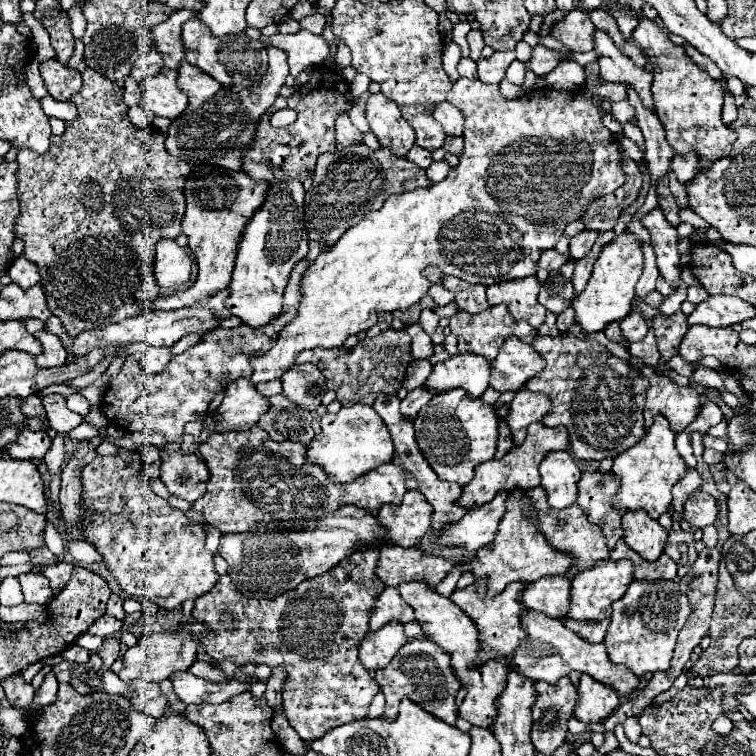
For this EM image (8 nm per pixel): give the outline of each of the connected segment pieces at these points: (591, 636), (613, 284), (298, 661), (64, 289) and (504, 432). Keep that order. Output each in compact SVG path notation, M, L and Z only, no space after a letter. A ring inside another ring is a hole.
M609 618L601 620L601 622L573 622L573 620L565 620L565 624L575 630L579 636L583 636L585 640L591 640L593 644L603 642L607 626L609 626Z
M623 232L619 238L615 238L615 242L603 248L603 252L599 254L593 266L593 274L587 288L581 294L577 294L573 300L575 324L581 328L583 334L603 332L607 324L619 322L631 312L635 284L641 276L641 270L643 270L643 252L633 234Z
M363 548L347 556L341 564L331 568L331 572L325 572L323 576L315 576L299 584L295 590L285 592L273 600L251 600L245 598L225 576L219 576L215 588L211 592L205 592L195 600L195 606L191 610L193 622L205 624L205 634L195 634L195 638L203 644L205 652L213 656L215 660L231 658L237 666L239 664L267 664L267 666L283 666L287 672L287 680L283 684L283 710L289 720L289 724L295 728L301 740L311 742L323 736L325 732L349 724L353 720L361 720L369 712L369 704L373 696L379 692L379 684L371 676L367 668L363 668L357 652L363 636L367 634L369 624L369 612L383 592L385 584L377 578L375 566L379 560L379 548ZM229 612L237 620L233 630L227 630L221 616Z
M87 68L83 72L83 86L75 96L71 96L71 100L77 106L79 114L71 124L65 124L65 132L61 136L51 136L51 148L45 154L35 154L27 148L19 150L19 154L17 154L21 216L17 218L15 234L17 234L17 238L21 238L25 242L23 256L39 266L41 288L47 296L49 310L63 322L67 336L75 338L77 334L81 334L85 330L103 328L107 324L121 322L125 318L133 318L133 316L139 316L143 312L153 312L151 304L159 298L159 286L155 284L155 244L163 238L175 240L181 234L181 220L185 214L183 188L185 188L187 176L191 174L191 166L185 160L175 158L165 150L165 144L163 144L165 136L161 130L157 130L157 128L147 130L147 128L139 128L139 126L131 124L131 120L127 118L127 106L123 104L123 88L119 88L117 84L113 84L111 80L101 76L99 72Z
M501 418L499 420L499 438L497 438L497 452L495 452L495 458L503 458L509 450L513 448L513 440L511 440L511 432L509 432L509 426L505 424L505 420Z

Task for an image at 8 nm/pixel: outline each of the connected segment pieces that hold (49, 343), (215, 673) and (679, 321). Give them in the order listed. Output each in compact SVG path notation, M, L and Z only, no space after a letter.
M41 330L41 332L35 334L35 338L43 346L43 354L37 358L37 366L39 368L55 368L55 366L63 366L65 364L67 352L65 352L61 340L55 334Z
M197 660L197 662L189 668L189 672L193 672L193 674L199 676L199 678L205 678L205 680L209 680L209 682L223 682L223 680L225 680L225 674L223 674L221 670L209 666L209 662L203 662L203 660Z
M679 310L673 316L655 316L653 318L653 332L657 336L657 348L661 354L661 362L665 364L673 354L679 352L681 338L689 330L685 314Z

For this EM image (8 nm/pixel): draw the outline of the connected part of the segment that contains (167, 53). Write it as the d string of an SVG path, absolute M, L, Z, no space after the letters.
M195 8L179 10L167 22L155 26L157 50L161 52L167 68L175 68L177 70L179 64L185 60L185 48L183 48L183 42L181 42L181 28L195 14L197 14Z

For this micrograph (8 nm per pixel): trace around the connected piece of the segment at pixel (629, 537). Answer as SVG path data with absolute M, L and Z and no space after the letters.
M629 510L623 516L623 540L641 558L653 562L663 554L667 544L667 530L643 510Z

